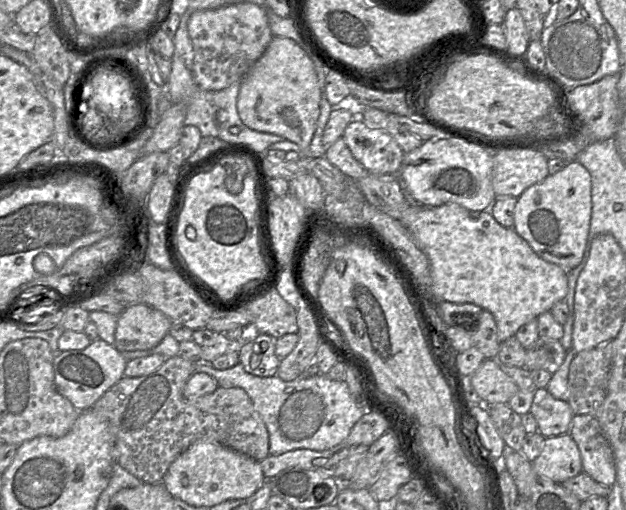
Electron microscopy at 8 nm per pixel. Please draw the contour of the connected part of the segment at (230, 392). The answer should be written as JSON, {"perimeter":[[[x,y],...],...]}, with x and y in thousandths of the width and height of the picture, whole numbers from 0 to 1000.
{"perimeter":[[[288,698],[273,700],[238,735],[216,741],[196,737],[145,798],[157,812],[166,814],[182,841],[182,904],[224,939],[227,947],[257,947],[278,902],[307,869],[319,861],[342,863],[414,906],[431,892],[427,839],[406,802],[396,773],[387,761],[350,757],[340,771],[299,784],[292,767],[310,729],[310,712]]]}

